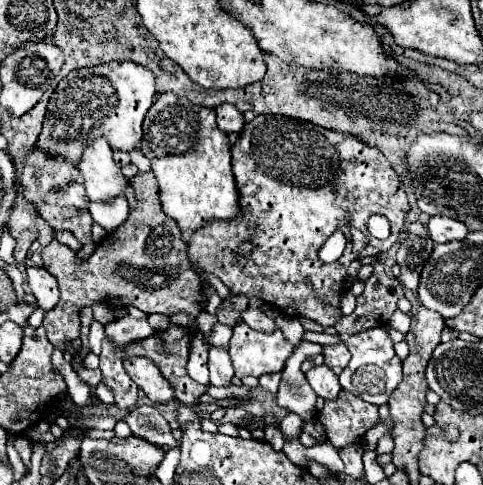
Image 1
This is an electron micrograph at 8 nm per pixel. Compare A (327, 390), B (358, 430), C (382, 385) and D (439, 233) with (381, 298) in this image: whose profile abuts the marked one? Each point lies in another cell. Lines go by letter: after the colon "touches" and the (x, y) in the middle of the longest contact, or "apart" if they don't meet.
A: apart
B: apart
C: touches (364, 330)
D: apart

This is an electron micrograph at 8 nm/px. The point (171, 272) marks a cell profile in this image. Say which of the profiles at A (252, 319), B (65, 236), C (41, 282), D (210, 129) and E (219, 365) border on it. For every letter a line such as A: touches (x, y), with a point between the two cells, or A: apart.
A: apart
B: touches (65, 244)
C: touches (57, 286)
D: touches (162, 208)
E: apart

